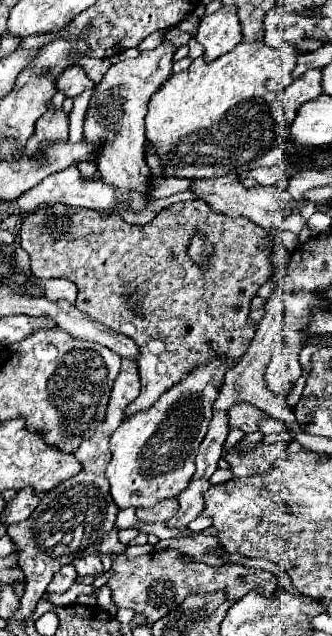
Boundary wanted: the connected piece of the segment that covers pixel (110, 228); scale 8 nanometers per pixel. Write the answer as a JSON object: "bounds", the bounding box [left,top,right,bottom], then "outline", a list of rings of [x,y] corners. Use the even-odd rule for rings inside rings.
{"bounds":[20,199,270,419],"outline":[[[200,199],[176,203],[174,211],[174,217],[170,211],[162,211],[148,225],[138,227],[126,223],[118,213],[100,213],[80,207],[72,209],[64,203],[56,203],[28,213],[20,229],[20,247],[30,255],[34,277],[70,279],[78,287],[76,307],[80,311],[108,329],[128,335],[140,347],[138,373],[142,379],[142,391],[124,409],[124,419],[130,419],[138,411],[148,411],[162,393],[180,383],[192,369],[218,357],[222,361],[240,359],[256,331],[256,323],[248,323],[250,299],[270,275],[268,239],[264,239],[264,229],[256,227],[248,217],[214,213],[212,207]],[[192,227],[204,227],[204,233],[212,239],[212,245],[216,245],[208,275],[202,275],[194,263],[188,263],[186,239],[182,233],[192,231]]]}

